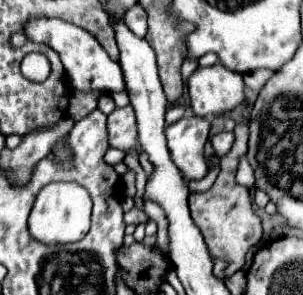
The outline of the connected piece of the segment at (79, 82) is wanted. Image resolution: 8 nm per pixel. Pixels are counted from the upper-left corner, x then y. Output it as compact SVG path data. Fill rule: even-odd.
M38 17L38 19L28 21L28 25L24 27L24 33L30 41L48 45L60 55L66 75L72 79L74 89L80 89L80 91L100 89L100 91L108 91L108 93L124 91L124 77L122 77L120 65L108 57L108 53L102 49L102 45L96 41L96 37L90 35L88 31L84 31L68 21L62 21L62 19Z

